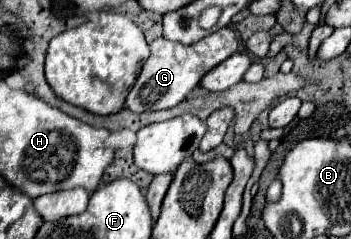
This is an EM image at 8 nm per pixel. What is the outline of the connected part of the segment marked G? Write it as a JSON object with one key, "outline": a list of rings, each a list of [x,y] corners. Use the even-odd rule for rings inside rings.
{"outline":[[[231,25],[215,31],[209,37],[203,37],[191,47],[185,47],[181,43],[163,37],[155,39],[151,43],[151,57],[145,61],[139,81],[135,81],[133,89],[127,95],[127,109],[133,113],[145,113],[145,111],[161,111],[175,107],[185,99],[185,95],[191,89],[199,85],[201,77],[207,71],[211,71],[215,65],[237,53],[237,49],[239,49],[239,41],[235,39],[235,31]]]}

